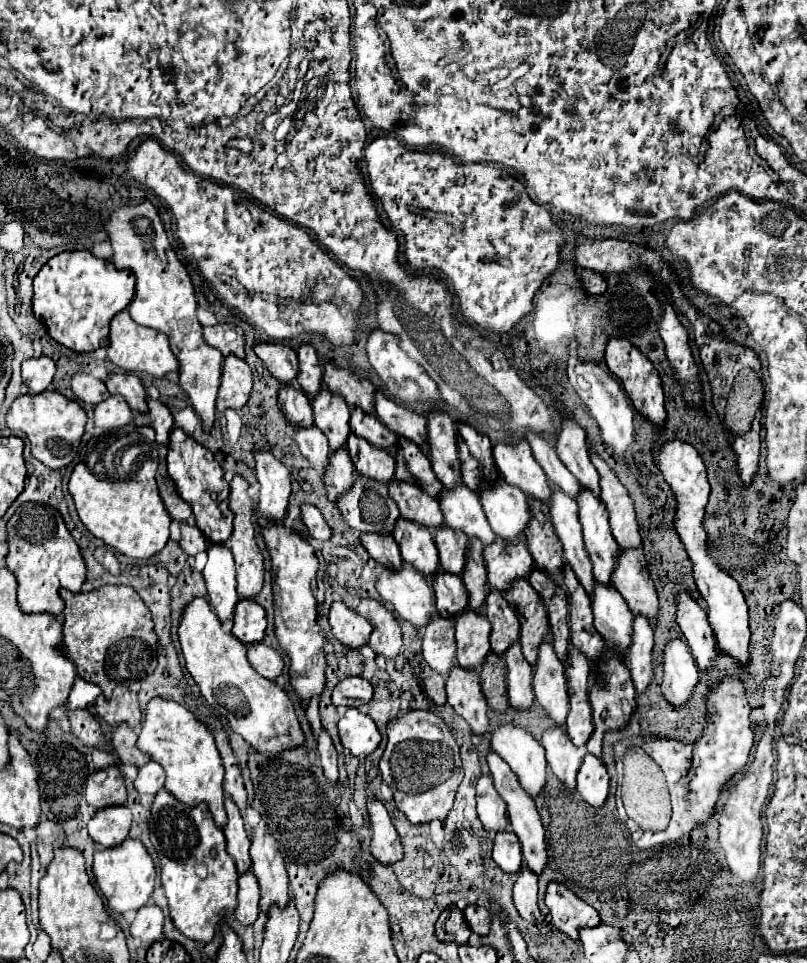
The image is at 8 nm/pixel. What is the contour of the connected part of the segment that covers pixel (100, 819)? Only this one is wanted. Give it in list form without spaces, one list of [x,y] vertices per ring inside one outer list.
[[[125,805],[105,807],[93,813],[91,821],[87,823],[89,835],[95,843],[103,847],[115,847],[129,835],[131,827],[131,811]]]

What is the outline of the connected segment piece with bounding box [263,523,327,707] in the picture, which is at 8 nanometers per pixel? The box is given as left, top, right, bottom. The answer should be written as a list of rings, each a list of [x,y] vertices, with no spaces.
[[[267,523],[263,529],[265,545],[271,555],[273,569],[273,599],[275,599],[275,625],[277,625],[277,641],[289,657],[289,681],[295,693],[301,697],[307,707],[313,695],[321,695],[325,689],[325,669],[327,659],[323,653],[323,637],[321,627],[317,623],[317,557],[313,547],[303,541],[295,531],[285,529],[283,525]]]

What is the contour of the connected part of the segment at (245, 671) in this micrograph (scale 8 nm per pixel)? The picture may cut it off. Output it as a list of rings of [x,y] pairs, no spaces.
[[[195,597],[183,607],[177,635],[187,671],[199,685],[203,697],[253,749],[265,755],[277,755],[287,747],[303,743],[303,731],[299,727],[291,699],[279,685],[263,679],[255,669],[249,667],[245,643],[239,643],[239,639],[223,631],[221,621],[215,611],[211,611],[207,599]]]

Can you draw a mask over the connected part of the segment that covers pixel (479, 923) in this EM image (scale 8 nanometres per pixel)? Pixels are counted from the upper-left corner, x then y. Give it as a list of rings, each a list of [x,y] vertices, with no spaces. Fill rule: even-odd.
[[[467,905],[465,911],[465,923],[469,925],[469,929],[477,935],[487,935],[489,933],[489,911],[483,905]]]

